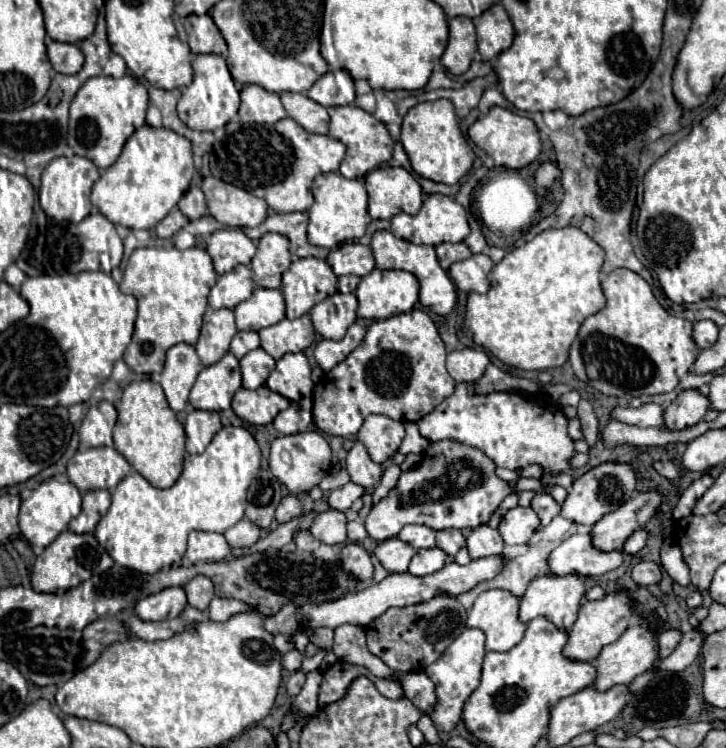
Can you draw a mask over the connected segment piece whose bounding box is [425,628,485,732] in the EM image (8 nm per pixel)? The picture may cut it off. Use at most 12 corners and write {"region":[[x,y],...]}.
{"region":[[465,628],[425,668],[429,718],[451,732],[479,684],[485,634]]}

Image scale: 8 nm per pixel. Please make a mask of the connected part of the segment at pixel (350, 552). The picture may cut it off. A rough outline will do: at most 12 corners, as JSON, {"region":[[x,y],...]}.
{"region":[[349,542],[341,552],[343,568],[361,582],[373,578],[371,554]]}

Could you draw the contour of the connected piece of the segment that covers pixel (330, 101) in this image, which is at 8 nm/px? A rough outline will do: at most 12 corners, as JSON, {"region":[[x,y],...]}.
{"region":[[331,72],[321,76],[307,96],[321,106],[347,104]]}

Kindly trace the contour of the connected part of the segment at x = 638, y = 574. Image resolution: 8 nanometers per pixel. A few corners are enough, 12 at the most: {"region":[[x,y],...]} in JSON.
{"region":[[639,562],[631,578],[641,586],[657,584],[661,568],[655,562]]}

